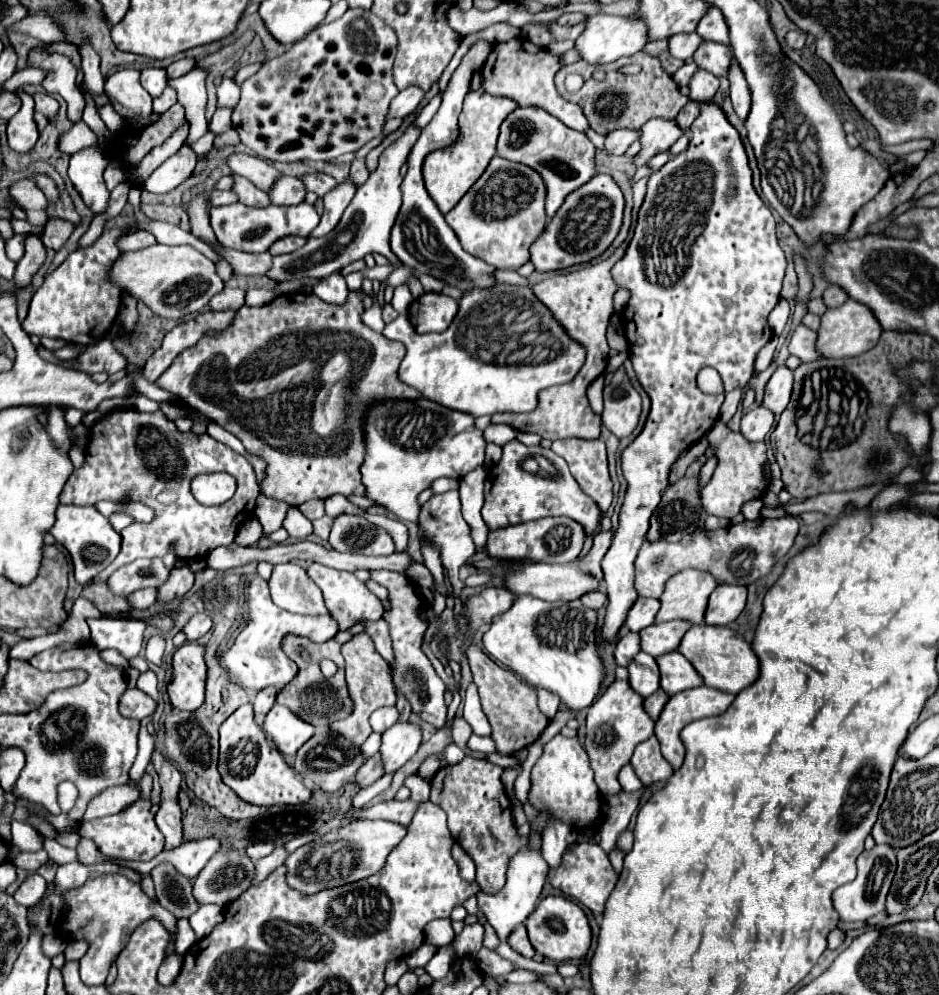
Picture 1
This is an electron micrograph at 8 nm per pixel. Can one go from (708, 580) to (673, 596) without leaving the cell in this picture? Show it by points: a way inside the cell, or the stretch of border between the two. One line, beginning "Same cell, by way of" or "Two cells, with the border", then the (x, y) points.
Same cell, by way of (703, 589)

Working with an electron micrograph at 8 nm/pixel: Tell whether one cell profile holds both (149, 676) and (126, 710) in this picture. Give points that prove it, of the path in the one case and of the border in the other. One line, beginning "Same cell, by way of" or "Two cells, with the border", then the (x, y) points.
Two cells, with the border (136, 687), (139, 688), (139, 690), (143, 690), (143, 692), (146, 692), (149, 696), (151, 696), (151, 698), (157, 704)

